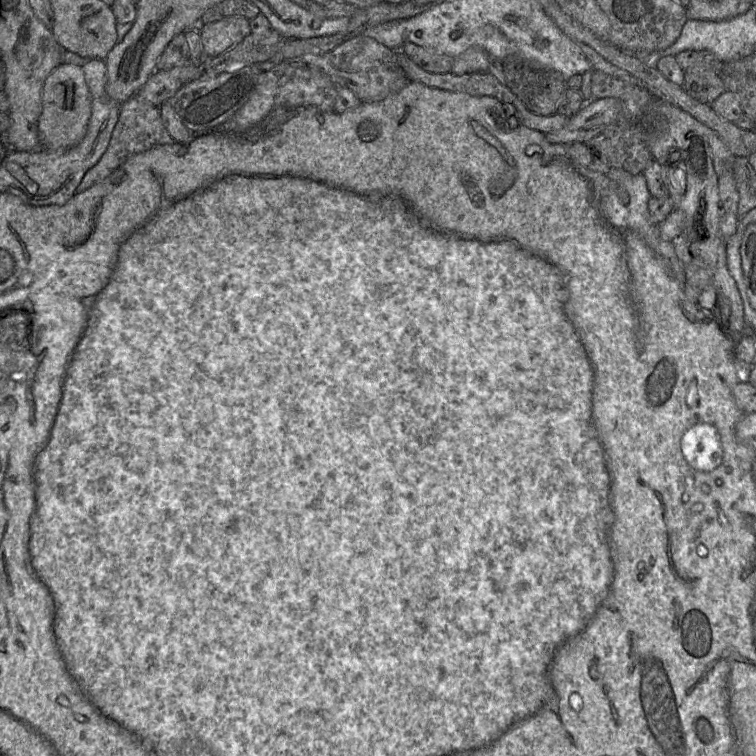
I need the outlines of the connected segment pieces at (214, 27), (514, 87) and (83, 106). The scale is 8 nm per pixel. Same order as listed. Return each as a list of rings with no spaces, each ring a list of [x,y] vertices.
[[[231,16],[219,21],[198,25],[204,55],[216,57],[251,34],[249,21],[243,16]]]
[[[519,56],[502,60],[505,85],[532,112],[550,116],[557,113],[568,90],[567,80],[555,71],[530,64]]]
[[[61,63],[44,81],[42,113],[38,120],[38,133],[42,150],[58,151],[78,144],[86,134],[92,111],[92,97],[81,66]]]

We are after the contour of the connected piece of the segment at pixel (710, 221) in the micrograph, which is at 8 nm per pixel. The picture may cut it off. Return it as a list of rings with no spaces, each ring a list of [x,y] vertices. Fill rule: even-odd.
[[[667,101],[659,104],[660,112],[667,118],[663,133],[650,134],[649,150],[654,160],[665,170],[666,184],[675,208],[684,212],[685,224],[682,233],[675,239],[674,249],[683,266],[693,256],[687,239],[699,240],[704,235],[716,235],[726,240],[737,229],[739,194],[734,178],[735,155],[718,134],[695,119],[689,113]],[[680,153],[680,162],[669,163],[669,155]]]

